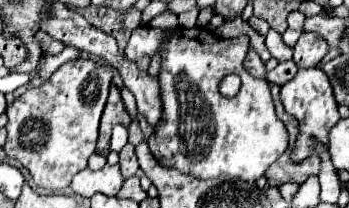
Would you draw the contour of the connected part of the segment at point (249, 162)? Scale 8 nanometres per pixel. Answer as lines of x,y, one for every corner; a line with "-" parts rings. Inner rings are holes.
157,27
133,29
125,57
137,61
143,55
161,55
163,59
159,73
163,121
149,137
151,153
161,165
199,179
229,175
255,183
287,151
289,133
275,113
269,83
251,77
243,67
247,51
247,35
221,39
201,27
175,27
171,31
-
227,73
241,75
241,91
231,99
219,93
219,83

